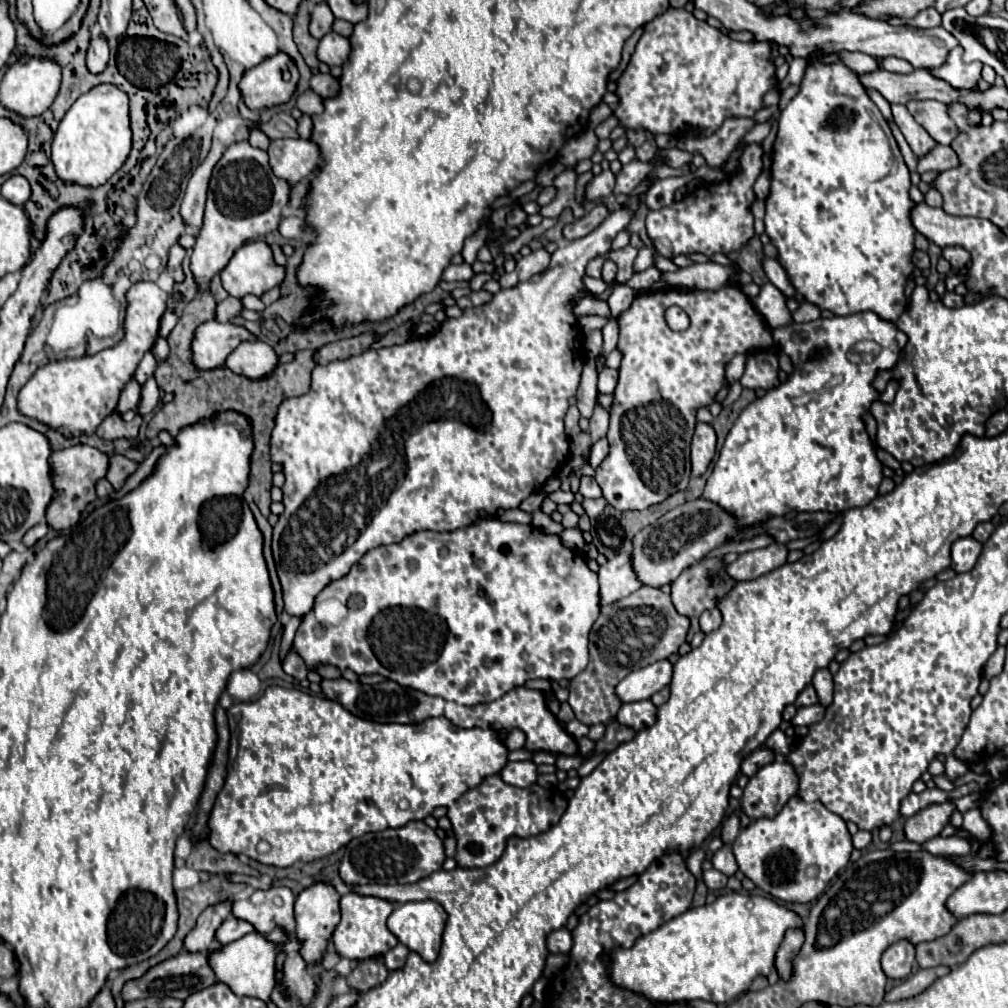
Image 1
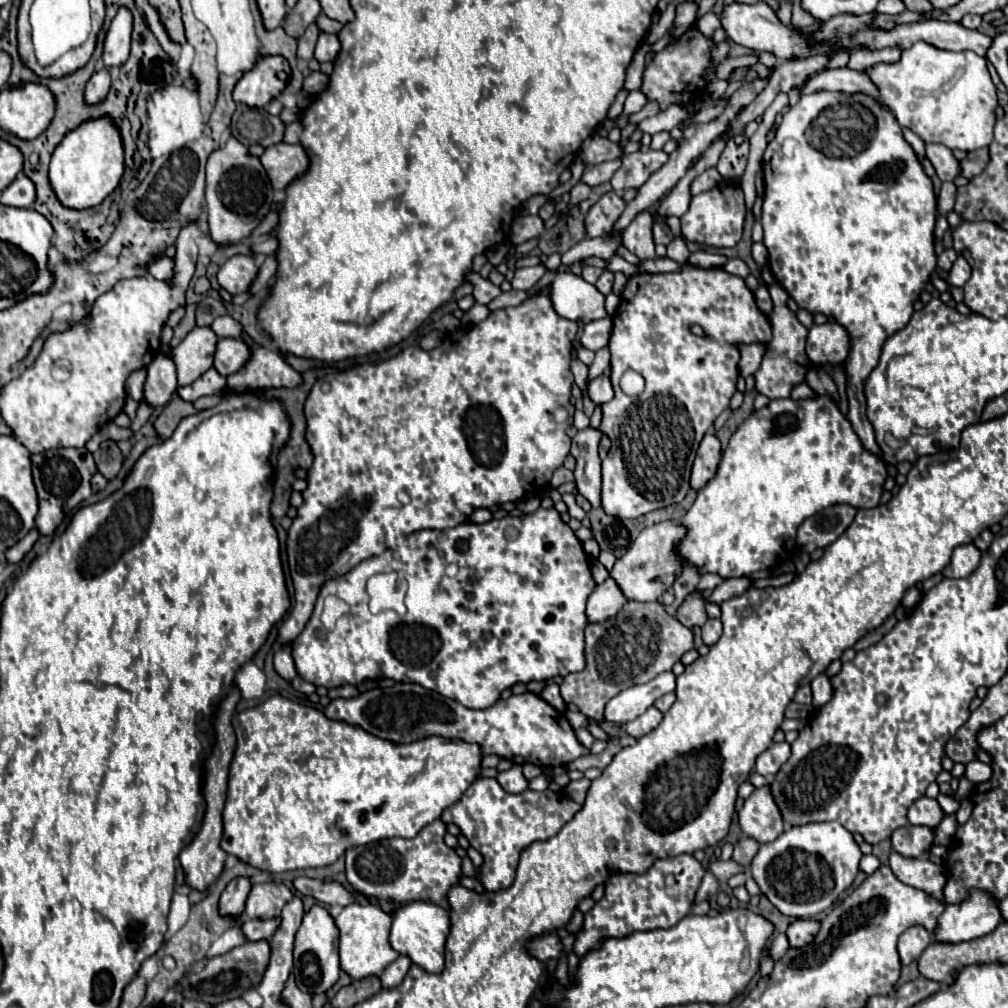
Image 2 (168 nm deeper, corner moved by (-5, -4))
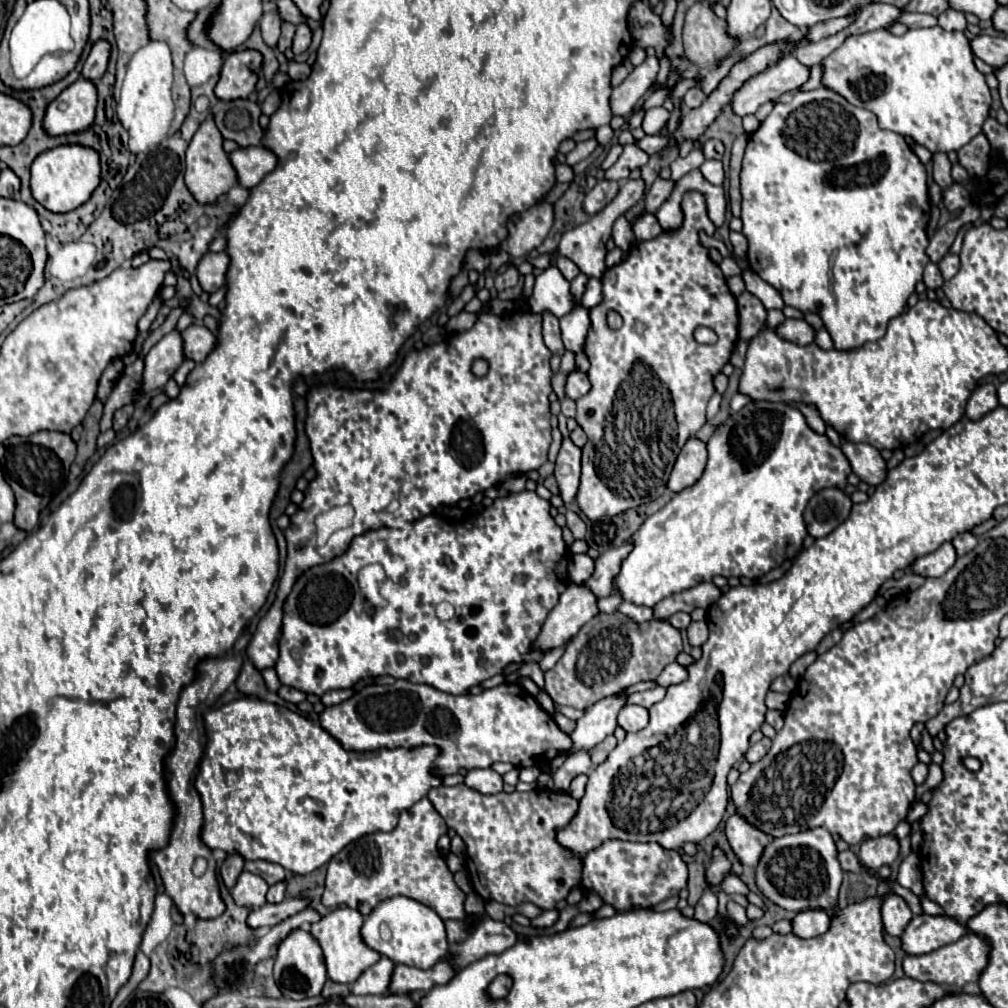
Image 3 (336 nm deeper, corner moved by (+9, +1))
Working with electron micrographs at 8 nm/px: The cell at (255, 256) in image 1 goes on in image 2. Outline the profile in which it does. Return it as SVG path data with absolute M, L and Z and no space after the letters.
M235 255L221 265L221 287L235 293L245 293L257 275L257 267L251 255Z

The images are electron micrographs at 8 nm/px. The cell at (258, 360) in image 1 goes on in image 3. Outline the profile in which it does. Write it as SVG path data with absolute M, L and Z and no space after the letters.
M191 324L183 332L183 350L185 350L185 356L195 360L197 364L205 362L205 358L213 352L215 346L217 346L217 336L211 330L207 330L205 326Z

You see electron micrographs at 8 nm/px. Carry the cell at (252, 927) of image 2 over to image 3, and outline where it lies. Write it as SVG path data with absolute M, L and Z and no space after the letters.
M283 900L281 904L265 904L265 906L249 912L249 918L247 918L249 928L257 930L257 928L275 926L281 920L307 908L307 904L309 904L309 900Z

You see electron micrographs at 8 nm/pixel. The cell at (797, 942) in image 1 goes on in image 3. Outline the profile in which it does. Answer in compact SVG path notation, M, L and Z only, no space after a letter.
M805 910L805 912L799 912L793 920L793 934L799 936L799 938L813 938L817 934L823 934L827 932L829 928L829 916L825 910Z

